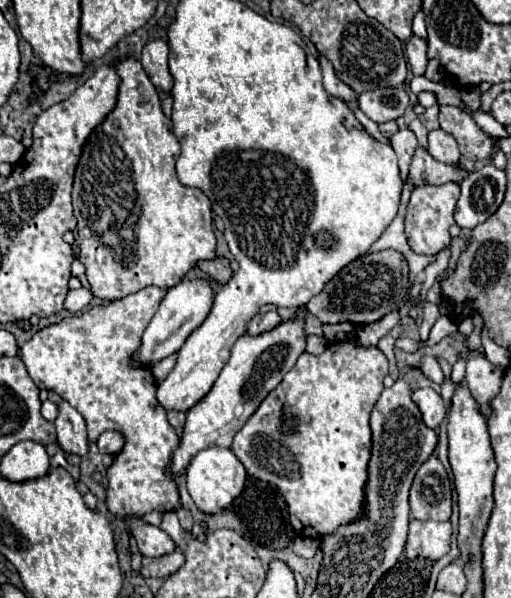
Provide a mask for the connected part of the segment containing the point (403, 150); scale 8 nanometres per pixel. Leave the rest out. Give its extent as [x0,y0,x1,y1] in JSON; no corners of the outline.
[391,128,417,182]

